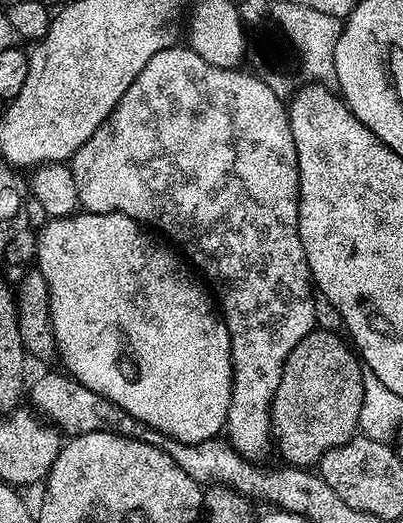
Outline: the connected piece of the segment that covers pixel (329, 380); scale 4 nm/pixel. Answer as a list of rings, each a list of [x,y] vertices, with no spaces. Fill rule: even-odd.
[[[310,331],[304,341],[292,349],[284,365],[270,406],[272,443],[282,454],[283,464],[299,469],[313,468],[321,464],[324,453],[359,434],[358,422],[368,383],[362,380],[363,364],[351,344],[343,336],[342,339],[334,331]]]

